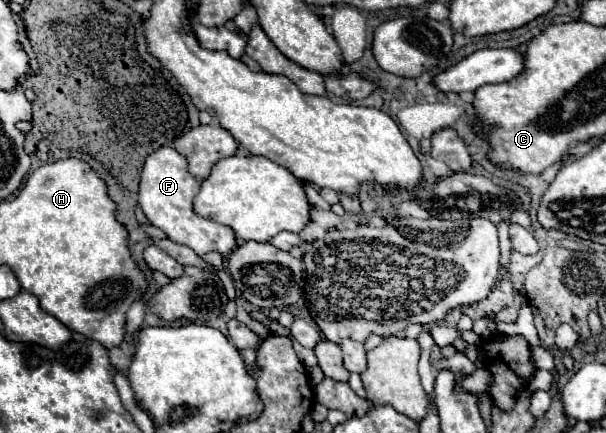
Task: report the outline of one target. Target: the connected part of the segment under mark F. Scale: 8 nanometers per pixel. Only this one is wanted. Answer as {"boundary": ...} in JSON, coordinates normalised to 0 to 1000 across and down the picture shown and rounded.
{"boundary":[[[282,337],[264,339],[251,358],[244,358],[231,404],[231,436],[228,436],[228,473],[234,478],[244,510],[254,524],[267,529],[281,557],[314,570],[323,589],[360,580],[363,589],[373,594],[389,570],[389,547],[383,529],[376,529],[373,520],[327,501],[317,487],[317,460],[323,455],[327,441],[330,418],[310,400],[304,363],[297,363],[297,353],[290,353]]]}

